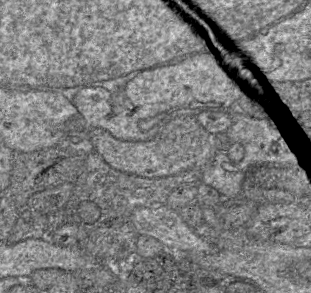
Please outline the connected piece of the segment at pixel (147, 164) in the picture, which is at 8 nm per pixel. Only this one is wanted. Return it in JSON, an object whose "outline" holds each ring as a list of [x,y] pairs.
{"outline":[[[194,116],[171,119],[154,138],[146,141],[120,140],[101,128],[93,129],[88,134],[94,152],[112,168],[145,178],[162,178],[195,168],[205,168],[216,154],[215,135],[208,133]]]}

